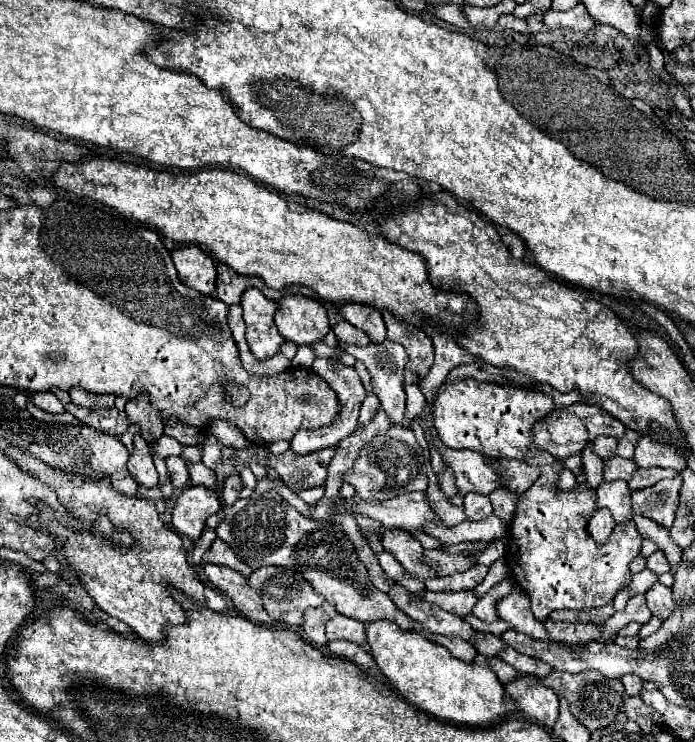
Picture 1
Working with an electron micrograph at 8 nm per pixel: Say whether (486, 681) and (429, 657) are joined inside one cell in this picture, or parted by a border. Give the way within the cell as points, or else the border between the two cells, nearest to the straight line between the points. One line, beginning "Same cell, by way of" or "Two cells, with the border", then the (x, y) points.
Same cell, by way of (446, 669)

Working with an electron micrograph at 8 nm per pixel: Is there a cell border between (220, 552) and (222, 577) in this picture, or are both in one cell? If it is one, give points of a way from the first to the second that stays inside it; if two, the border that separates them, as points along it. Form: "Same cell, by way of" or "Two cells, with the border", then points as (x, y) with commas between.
Two cells, with the border (202, 564), (215, 564), (223, 567), (228, 567), (232, 570), (241, 572), (244, 576), (248, 577)

